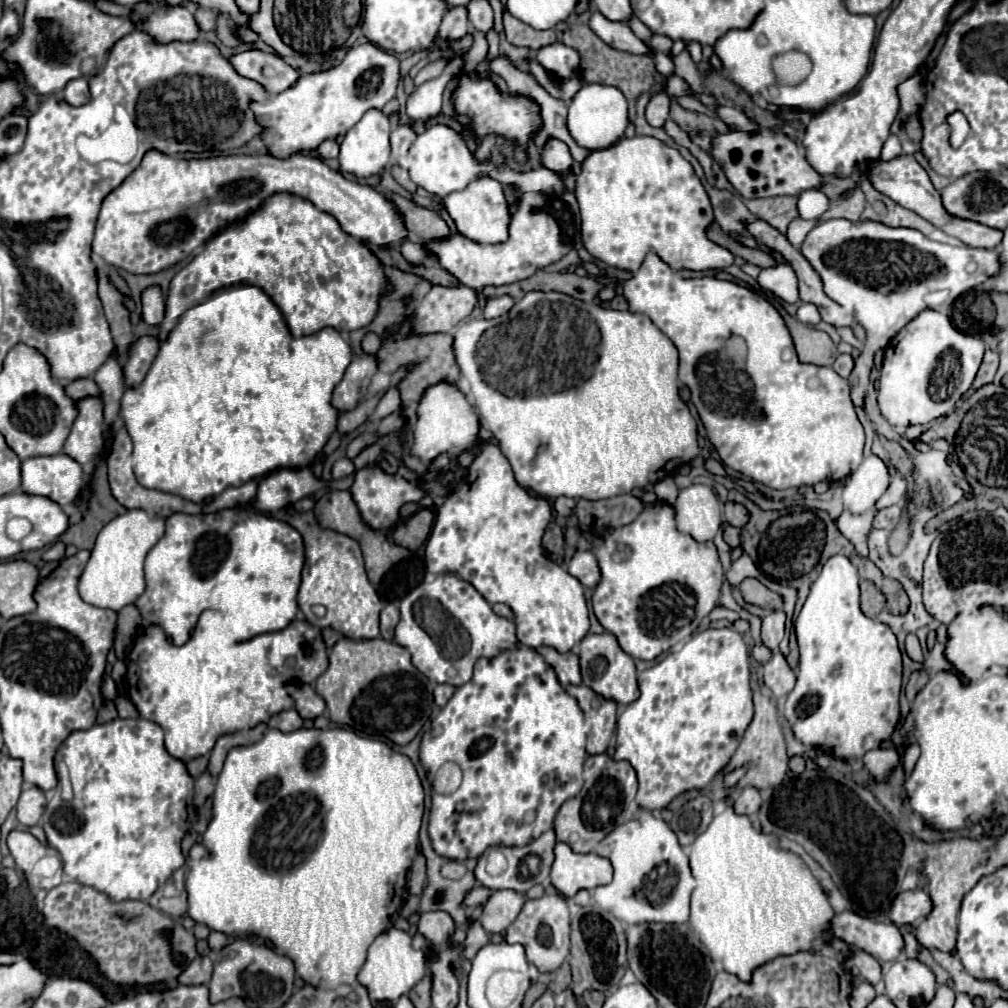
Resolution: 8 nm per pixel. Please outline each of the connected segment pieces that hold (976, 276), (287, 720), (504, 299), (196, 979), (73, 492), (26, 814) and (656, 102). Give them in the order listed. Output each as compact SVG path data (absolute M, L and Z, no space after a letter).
M826 220L818 224L804 240L802 244L804 258L814 266L814 270L820 274L824 282L824 292L838 304L852 306L858 324L862 324L868 332L866 342L868 346L862 350L862 354L856 360L856 366L848 378L850 390L852 390L852 402L856 406L864 406L866 388L870 382L870 370L874 364L874 352L882 346L872 342L890 342L890 338L906 324L910 322L922 308L932 310L944 310L948 308L960 294L966 290L988 282L994 272L998 272L998 252L996 250L980 250L970 248L964 244L942 244L928 240L918 230L910 228L890 228L880 222L850 222L850 220Z
M286 710L286 712L280 712L280 714L272 716L268 726L278 728L282 732L294 732L294 730L298 730L302 726L302 718L300 718L300 714L296 710Z
M500 296L500 298L490 298L484 308L484 318L498 318L506 314L514 306L514 300L510 296Z
M198 956L192 960L192 964L178 976L178 984L184 986L196 986L196 984L208 984L212 976L212 960L208 956Z
M66 454L22 460L22 492L46 496L60 506L72 504L82 490L82 466Z
M26 786L20 794L20 800L18 800L18 822L26 828L38 824L42 812L46 808L46 798L44 798L44 792L36 786Z
M662 90L654 94L646 106L646 120L652 126L664 126L668 118L668 108L670 108L670 96Z

